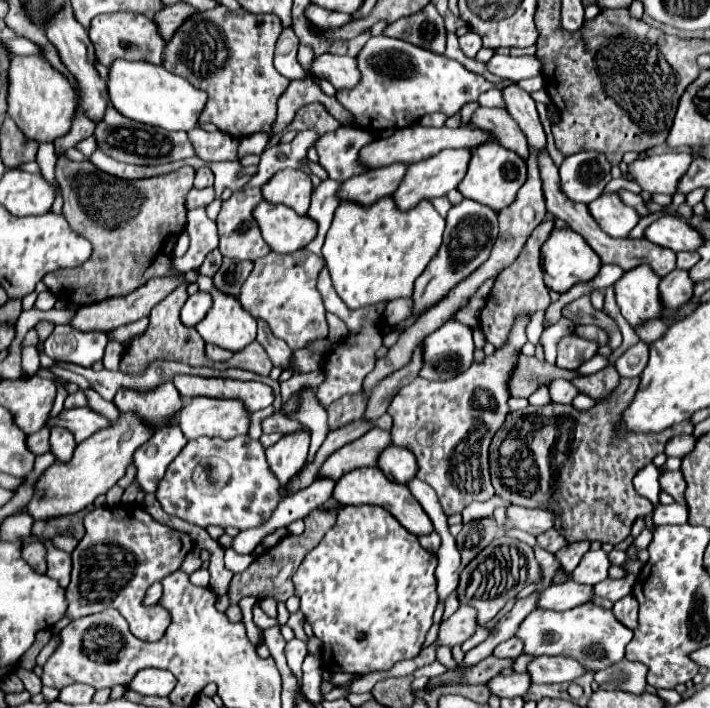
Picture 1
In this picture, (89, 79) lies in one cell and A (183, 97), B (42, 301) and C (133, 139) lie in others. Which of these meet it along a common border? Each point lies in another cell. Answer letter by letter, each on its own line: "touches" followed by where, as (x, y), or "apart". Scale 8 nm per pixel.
A: touches (107, 93)
B: apart
C: touches (103, 115)

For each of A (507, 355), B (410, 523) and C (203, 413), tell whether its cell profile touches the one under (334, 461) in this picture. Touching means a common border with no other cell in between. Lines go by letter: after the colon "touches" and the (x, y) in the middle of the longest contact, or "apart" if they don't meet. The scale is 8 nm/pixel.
A: touches (391, 436)
B: touches (354, 469)
C: apart

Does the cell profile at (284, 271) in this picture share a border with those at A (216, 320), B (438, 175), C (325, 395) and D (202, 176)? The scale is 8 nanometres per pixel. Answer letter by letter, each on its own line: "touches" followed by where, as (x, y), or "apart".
A: touches (246, 309)
B: apart
C: touches (318, 289)
D: apart

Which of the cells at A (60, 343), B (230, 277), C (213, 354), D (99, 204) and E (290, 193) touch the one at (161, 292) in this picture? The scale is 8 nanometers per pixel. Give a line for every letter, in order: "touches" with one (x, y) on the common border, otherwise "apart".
A: touches (85, 330)
B: apart
C: apart
D: touches (133, 290)
E: apart

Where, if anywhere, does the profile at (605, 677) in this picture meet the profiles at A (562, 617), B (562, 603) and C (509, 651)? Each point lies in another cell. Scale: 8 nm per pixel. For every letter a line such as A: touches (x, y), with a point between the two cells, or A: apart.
A: touches (611, 664)
B: apart
C: apart

